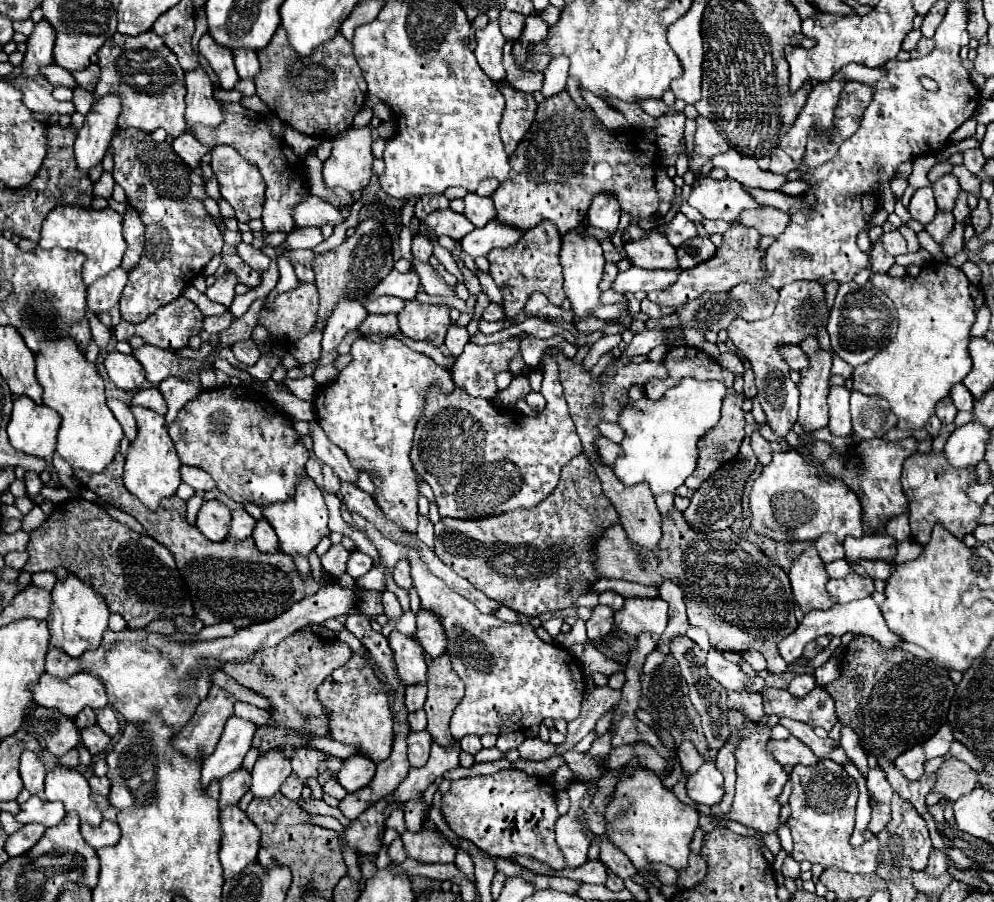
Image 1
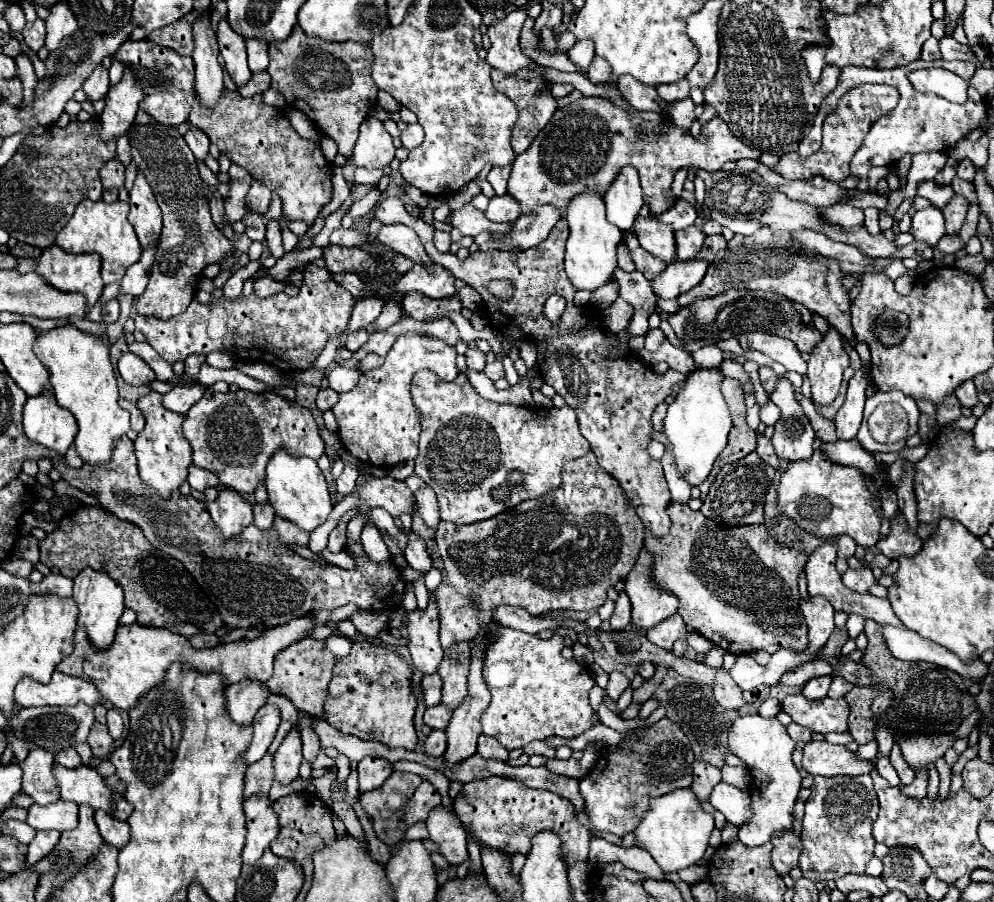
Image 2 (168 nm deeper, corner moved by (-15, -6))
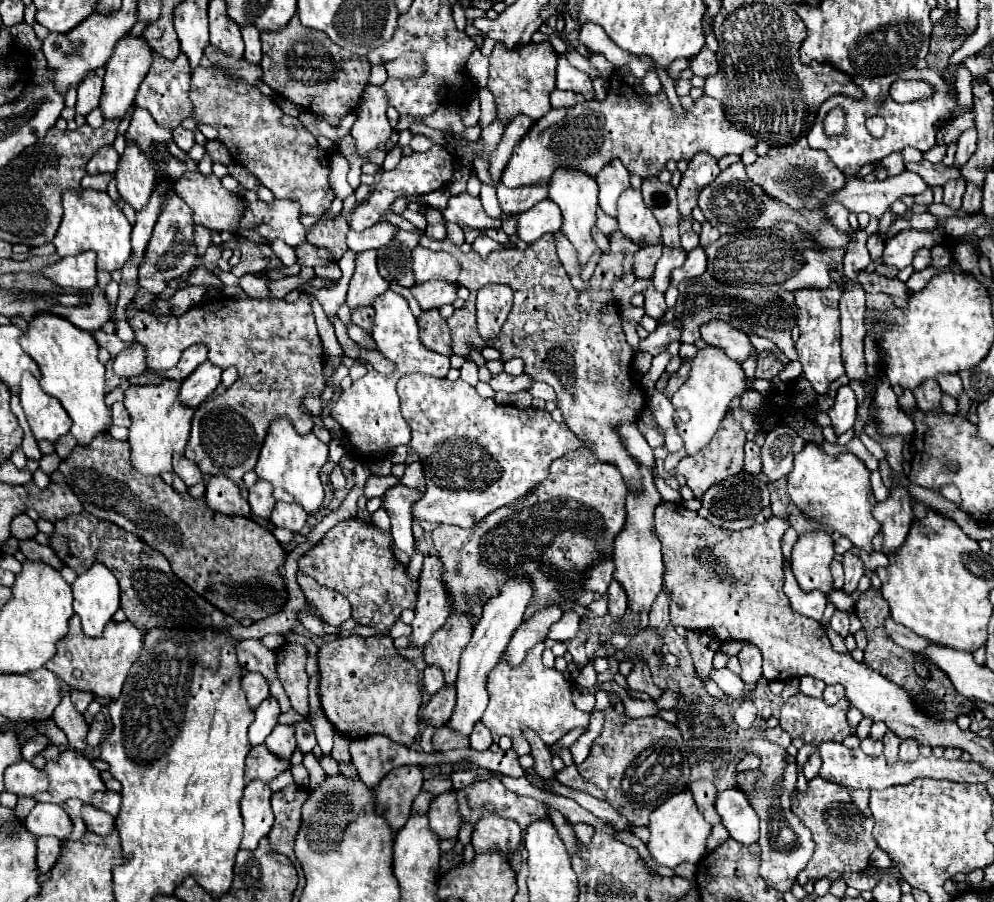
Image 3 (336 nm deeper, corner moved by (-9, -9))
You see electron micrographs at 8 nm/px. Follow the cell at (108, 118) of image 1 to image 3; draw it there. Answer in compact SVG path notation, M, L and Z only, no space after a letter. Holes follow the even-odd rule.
M126 34L118 42L118 46L114 46L114 56L110 56L110 60L106 62L104 94L100 100L100 110L104 112L106 118L122 118L126 114L126 110L134 104L138 86L150 68L150 60L152 60L152 52L150 52L150 46L146 44L146 40L142 40L142 36Z

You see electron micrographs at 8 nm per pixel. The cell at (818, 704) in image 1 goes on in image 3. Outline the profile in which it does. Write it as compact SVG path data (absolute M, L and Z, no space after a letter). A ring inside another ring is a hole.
M794 694L786 700L782 712L780 712L780 728L788 732L792 738L802 738L806 744L822 744L822 742L842 742L846 736L854 734L854 728L850 728L846 720L846 712L850 708L850 702L842 698L836 706L824 704L824 700L808 698L806 694Z

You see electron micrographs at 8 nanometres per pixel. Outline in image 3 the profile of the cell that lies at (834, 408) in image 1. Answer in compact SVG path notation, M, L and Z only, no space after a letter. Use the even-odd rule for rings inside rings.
M840 386L834 406L828 410L834 432L840 436L850 430L856 422L856 396L850 386Z

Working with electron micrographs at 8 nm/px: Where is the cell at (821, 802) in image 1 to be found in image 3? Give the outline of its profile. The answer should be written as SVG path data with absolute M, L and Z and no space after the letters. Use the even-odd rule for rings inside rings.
M820 776L808 780L808 788L804 792L796 792L796 800L792 802L792 812L812 830L816 850L810 858L806 870L798 874L798 884L804 886L808 878L820 880L830 872L848 874L848 872L864 872L868 868L868 860L872 850L876 848L876 840L872 836L874 818L868 808L868 790L852 790L842 788L840 784L830 784Z

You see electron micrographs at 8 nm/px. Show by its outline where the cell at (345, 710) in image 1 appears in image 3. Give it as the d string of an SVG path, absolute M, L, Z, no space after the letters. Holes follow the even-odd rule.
M390 636L334 638L318 650L320 704L332 726L348 740L368 734L386 734L398 744L410 746L418 734L418 710L422 694L418 670L400 656Z

